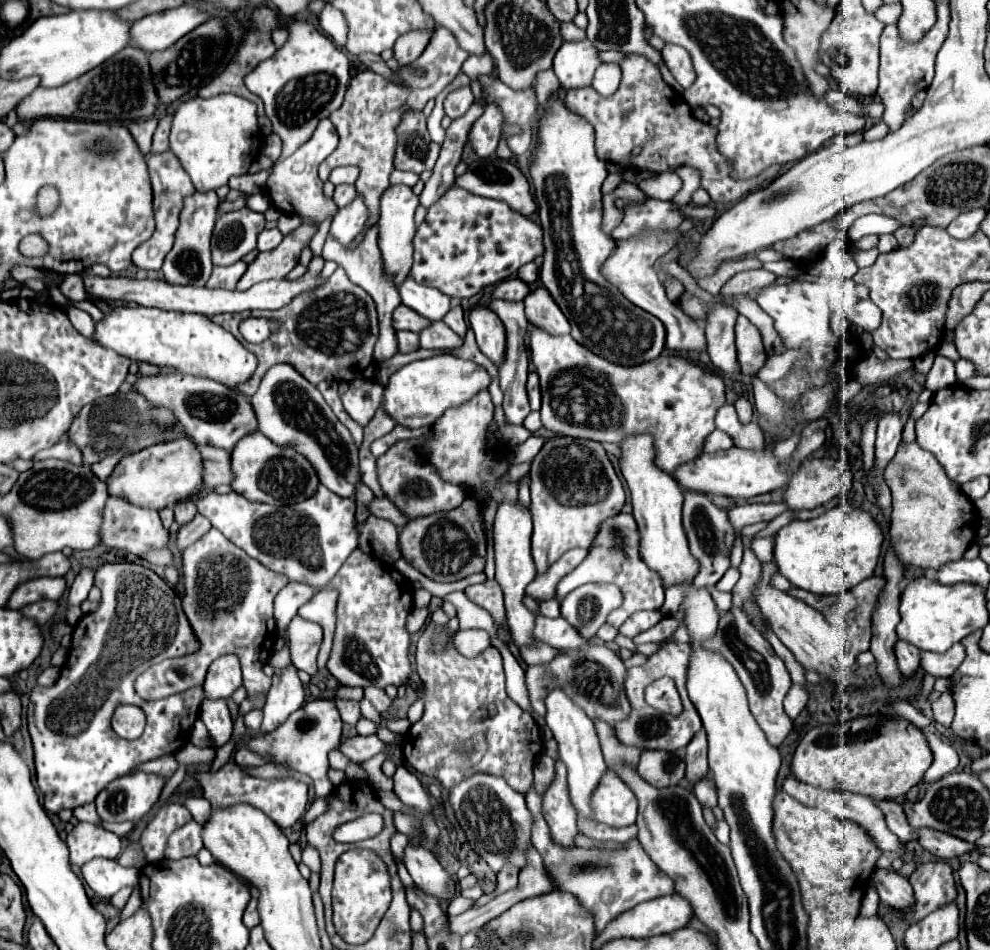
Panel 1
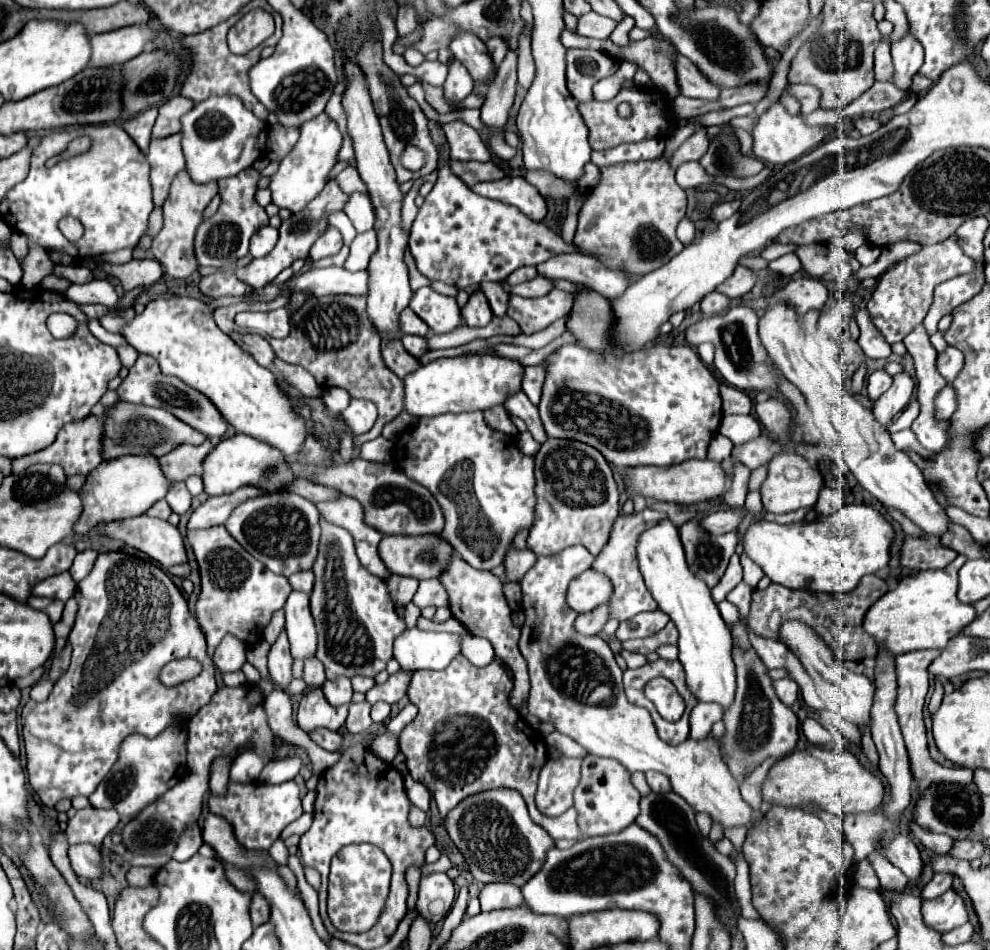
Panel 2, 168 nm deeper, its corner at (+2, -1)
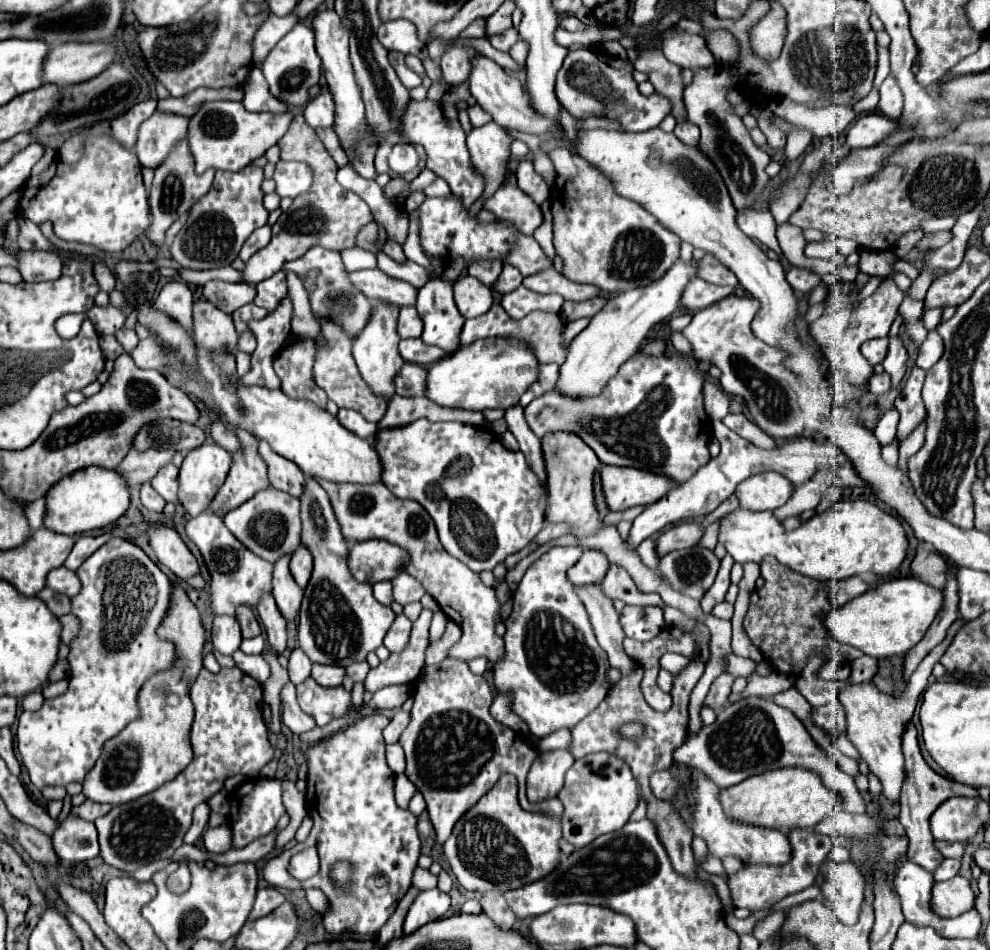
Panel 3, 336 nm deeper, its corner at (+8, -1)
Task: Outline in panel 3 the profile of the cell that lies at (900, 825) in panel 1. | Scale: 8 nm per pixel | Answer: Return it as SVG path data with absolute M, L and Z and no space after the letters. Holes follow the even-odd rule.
M935 840L935 848L939 848L939 852L945 858L961 858L965 848L959 842L943 842L943 840Z

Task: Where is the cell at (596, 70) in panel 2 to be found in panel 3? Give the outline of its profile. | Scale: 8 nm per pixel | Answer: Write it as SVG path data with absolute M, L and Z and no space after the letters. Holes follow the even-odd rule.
M601 50L569 52L557 74L555 92L561 106L577 120L583 120L587 114L607 114L607 118L619 118L623 128L629 132L647 132L657 128L659 122L671 114L671 102L665 96L657 92L653 96L643 96L637 90L629 60L615 58Z

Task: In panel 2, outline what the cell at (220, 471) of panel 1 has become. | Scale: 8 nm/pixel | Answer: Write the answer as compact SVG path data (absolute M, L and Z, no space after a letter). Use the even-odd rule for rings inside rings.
M205 440L199 446L177 446L169 454L158 458L166 478L172 482L186 481L191 474L201 476L203 458L211 450L211 442Z

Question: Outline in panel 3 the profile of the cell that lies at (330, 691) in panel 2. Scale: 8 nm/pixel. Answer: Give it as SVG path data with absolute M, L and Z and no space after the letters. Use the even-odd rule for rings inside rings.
M313 664L311 678L323 688L337 688L337 686L343 684L345 668L343 666L319 666L319 664Z

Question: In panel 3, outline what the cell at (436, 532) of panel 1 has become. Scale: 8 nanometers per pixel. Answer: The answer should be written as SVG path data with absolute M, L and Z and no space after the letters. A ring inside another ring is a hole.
M383 540L355 542L349 552L351 574L361 582L383 582L399 576L409 560L409 552Z

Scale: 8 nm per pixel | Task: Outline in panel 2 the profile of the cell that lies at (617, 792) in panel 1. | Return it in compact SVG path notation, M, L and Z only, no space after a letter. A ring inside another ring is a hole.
M585 756L581 768L581 780L573 792L573 806L577 810L577 822L583 838L615 834L635 822L639 814L639 792L631 784L631 772L625 770L613 758L597 758Z

